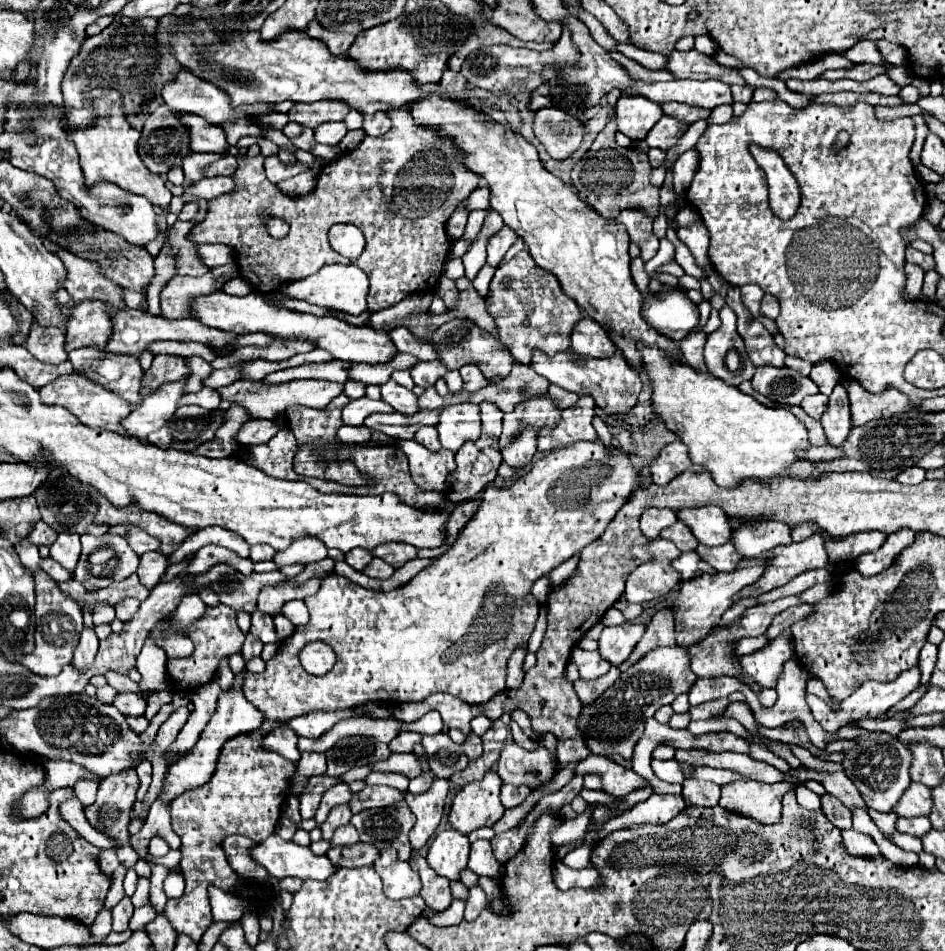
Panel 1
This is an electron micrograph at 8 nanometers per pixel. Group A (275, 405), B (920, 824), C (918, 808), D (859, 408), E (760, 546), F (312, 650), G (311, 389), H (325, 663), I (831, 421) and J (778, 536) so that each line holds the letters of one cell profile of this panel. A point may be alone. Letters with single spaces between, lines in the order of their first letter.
A G
B
C
D
E J
F H
I

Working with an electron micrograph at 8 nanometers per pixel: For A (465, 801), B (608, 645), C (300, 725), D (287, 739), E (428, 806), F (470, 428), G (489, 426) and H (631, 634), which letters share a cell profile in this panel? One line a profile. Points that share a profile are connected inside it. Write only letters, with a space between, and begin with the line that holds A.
A
B H
C
D
E
F
G

